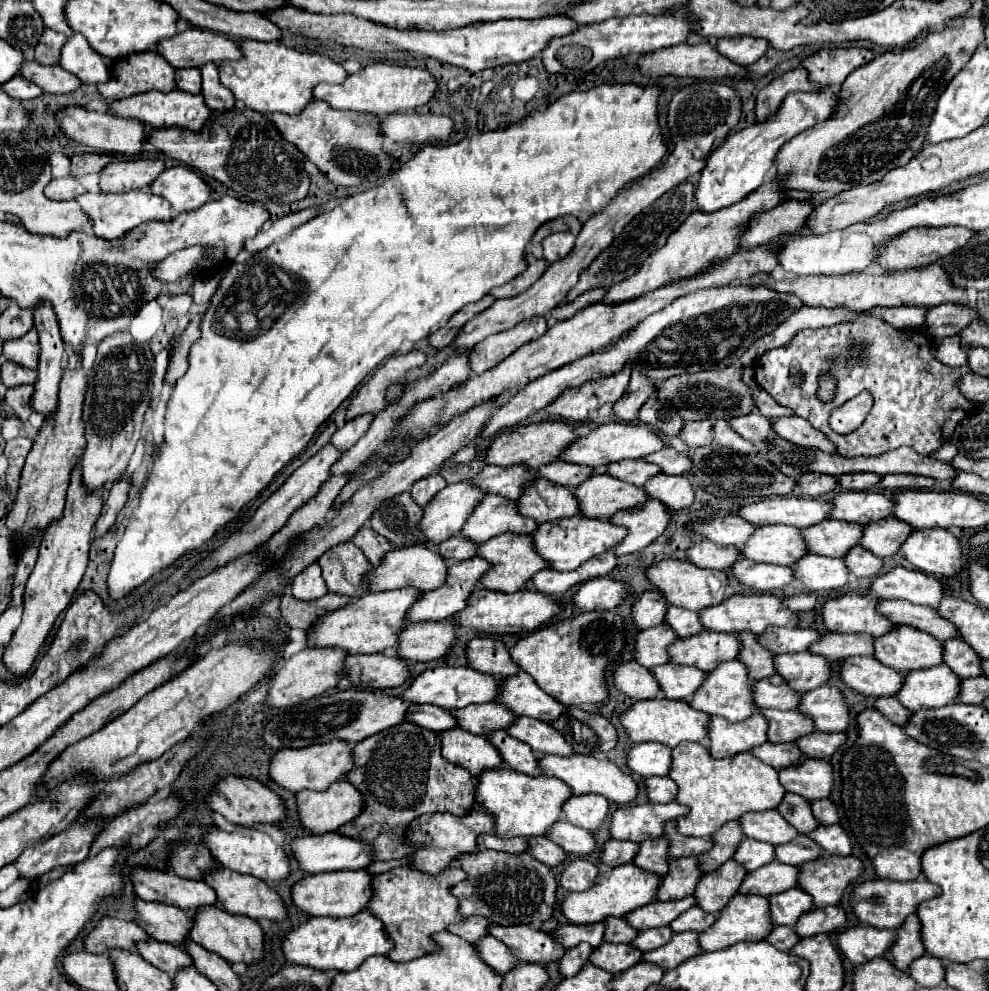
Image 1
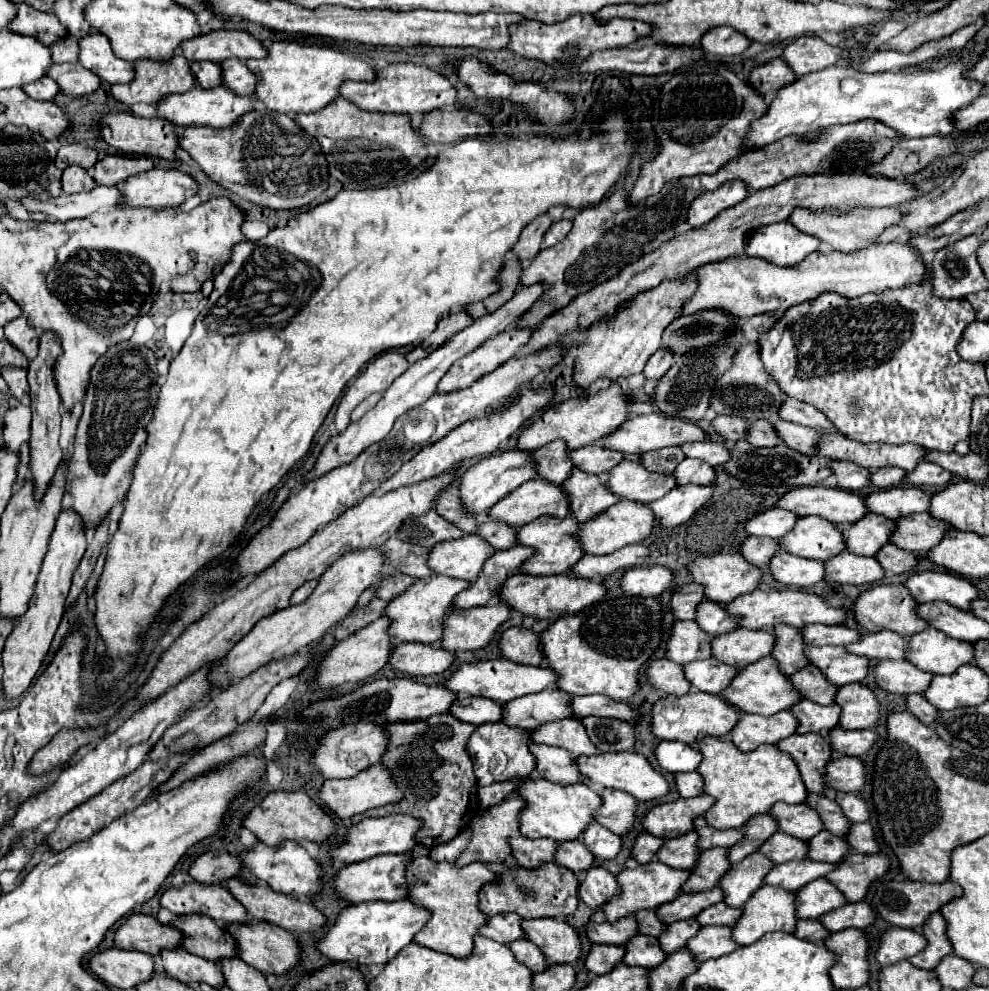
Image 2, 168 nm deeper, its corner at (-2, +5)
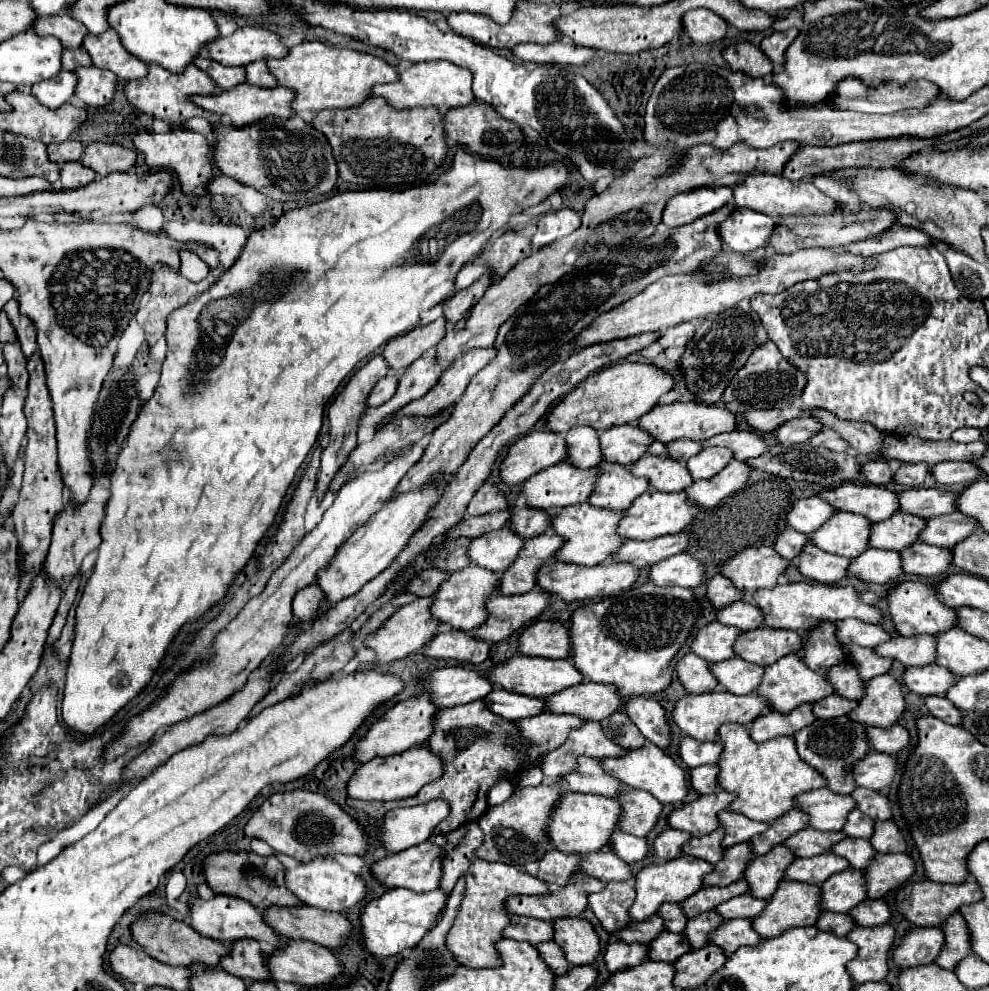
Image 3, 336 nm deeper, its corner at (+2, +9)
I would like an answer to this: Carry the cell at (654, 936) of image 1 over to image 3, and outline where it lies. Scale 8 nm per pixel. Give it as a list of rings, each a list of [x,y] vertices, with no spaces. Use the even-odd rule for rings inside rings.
[[[709,911],[707,915],[699,915],[695,919],[689,919],[687,923],[687,939],[691,939],[693,949],[705,947],[709,945],[709,935],[715,931],[715,927],[719,927],[719,923],[723,923],[725,919],[717,913],[717,911]]]

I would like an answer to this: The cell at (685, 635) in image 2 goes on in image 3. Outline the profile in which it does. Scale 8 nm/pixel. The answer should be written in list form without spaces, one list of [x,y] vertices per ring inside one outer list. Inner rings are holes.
[[[719,621],[709,623],[707,627],[703,627],[697,633],[697,637],[691,645],[691,651],[699,653],[703,659],[709,659],[713,663],[733,659],[735,657],[733,645],[741,633],[743,631],[739,631],[737,627],[729,627],[729,625],[723,625]]]

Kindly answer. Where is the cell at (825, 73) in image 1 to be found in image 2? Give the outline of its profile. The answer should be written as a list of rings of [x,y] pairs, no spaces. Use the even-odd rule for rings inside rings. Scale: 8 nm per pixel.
[[[807,35],[799,37],[791,45],[785,47],[783,59],[791,69],[795,69],[797,75],[821,71],[827,65],[837,65],[837,63],[847,63],[849,53],[841,47],[827,45],[823,39]]]

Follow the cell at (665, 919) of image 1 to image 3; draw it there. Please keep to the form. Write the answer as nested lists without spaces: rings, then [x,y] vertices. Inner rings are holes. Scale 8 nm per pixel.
[[[739,881],[739,883],[731,883],[727,887],[705,887],[703,891],[695,893],[691,899],[687,899],[687,903],[683,903],[683,911],[687,911],[687,917],[697,917],[705,911],[713,911],[719,903],[725,903],[731,897],[743,895],[749,891],[749,883],[747,881]]]

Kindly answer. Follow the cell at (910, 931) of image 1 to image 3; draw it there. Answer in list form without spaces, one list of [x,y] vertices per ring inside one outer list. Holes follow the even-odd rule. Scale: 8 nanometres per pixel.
[[[957,913],[951,915],[951,919],[947,919],[947,923],[941,929],[947,935],[947,945],[943,947],[943,955],[939,955],[937,965],[943,969],[955,969],[961,959],[973,955],[967,921],[961,913]]]

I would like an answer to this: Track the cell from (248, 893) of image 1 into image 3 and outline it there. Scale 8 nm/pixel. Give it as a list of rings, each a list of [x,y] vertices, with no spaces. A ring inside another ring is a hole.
[[[271,907],[263,913],[267,923],[285,939],[305,939],[327,949],[339,949],[349,941],[353,925],[343,913],[323,911],[317,907]]]

